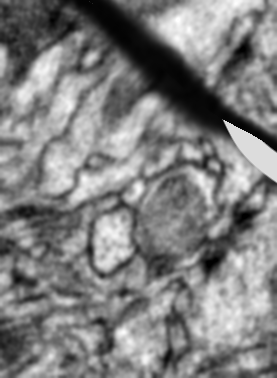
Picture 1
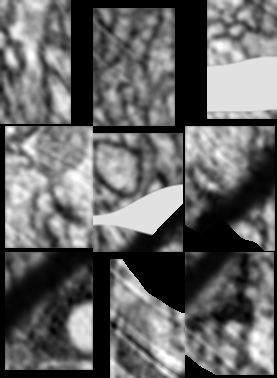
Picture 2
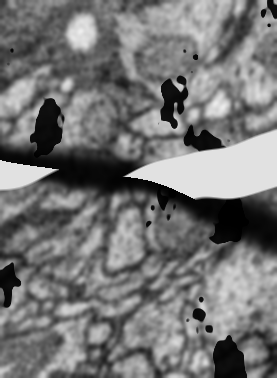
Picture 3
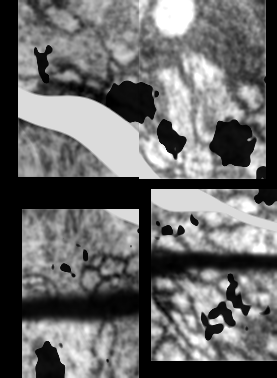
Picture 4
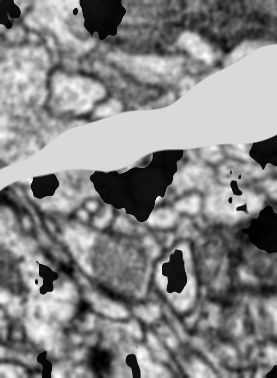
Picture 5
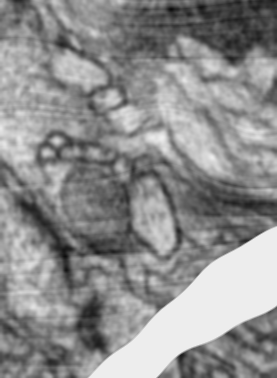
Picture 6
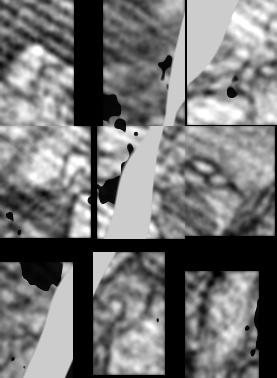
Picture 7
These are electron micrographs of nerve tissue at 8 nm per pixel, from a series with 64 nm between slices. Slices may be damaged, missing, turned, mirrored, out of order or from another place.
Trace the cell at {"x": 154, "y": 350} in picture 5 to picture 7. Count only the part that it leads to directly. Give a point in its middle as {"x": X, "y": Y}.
{"x": 136, "y": 303}

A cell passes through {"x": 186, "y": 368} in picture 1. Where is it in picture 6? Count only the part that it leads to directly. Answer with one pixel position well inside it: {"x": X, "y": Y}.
{"x": 71, "y": 342}

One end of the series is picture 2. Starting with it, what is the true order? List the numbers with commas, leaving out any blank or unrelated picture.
2, 4, 3, 1, 6, 7, 5

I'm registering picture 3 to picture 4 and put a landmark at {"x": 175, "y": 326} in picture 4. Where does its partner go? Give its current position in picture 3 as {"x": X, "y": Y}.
{"x": 109, "y": 354}

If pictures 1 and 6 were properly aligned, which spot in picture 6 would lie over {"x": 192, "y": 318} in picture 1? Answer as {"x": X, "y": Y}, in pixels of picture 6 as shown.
{"x": 75, "y": 306}

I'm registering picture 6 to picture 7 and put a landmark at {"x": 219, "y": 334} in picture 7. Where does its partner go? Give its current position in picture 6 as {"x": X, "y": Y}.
{"x": 43, "y": 291}

